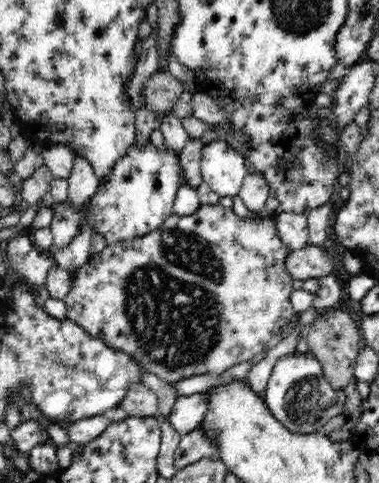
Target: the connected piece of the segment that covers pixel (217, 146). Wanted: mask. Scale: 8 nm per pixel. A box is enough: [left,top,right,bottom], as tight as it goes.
[200,140,246,197]

